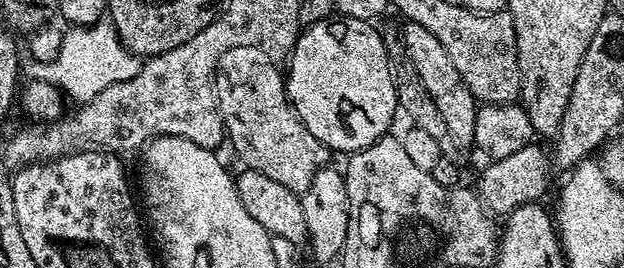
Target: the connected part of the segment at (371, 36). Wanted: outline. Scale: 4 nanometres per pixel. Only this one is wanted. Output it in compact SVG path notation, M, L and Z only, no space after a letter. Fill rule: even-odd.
M329 17L311 24L296 40L286 70L286 90L296 115L333 152L351 153L370 146L389 134L389 127L397 109L397 80L394 67L388 64L384 39L371 22L347 17Z

